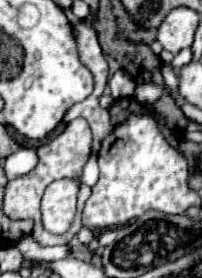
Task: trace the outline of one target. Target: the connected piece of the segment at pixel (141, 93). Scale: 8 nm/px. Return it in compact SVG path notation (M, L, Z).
M151 83L151 85L139 85L137 89L135 89L135 99L137 101L155 101L155 97L161 97L163 95L163 91L165 91L167 87L161 87L161 85L155 85L155 83Z

